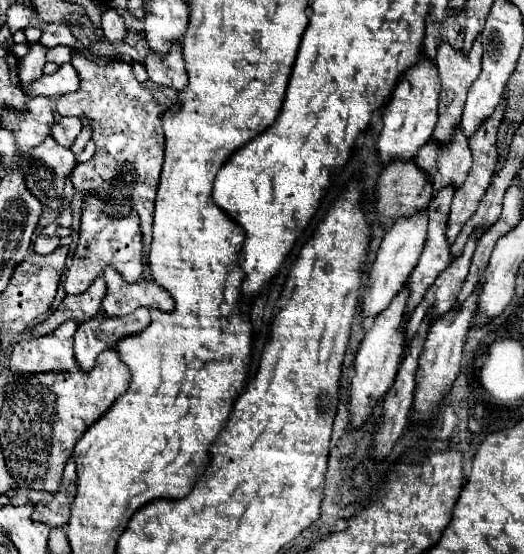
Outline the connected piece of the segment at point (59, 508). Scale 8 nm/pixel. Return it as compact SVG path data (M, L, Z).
M74 461L66 463L64 477L60 491L54 495L50 503L38 503L32 517L38 523L44 523L48 527L64 527L70 519L70 505L76 495L76 465Z

